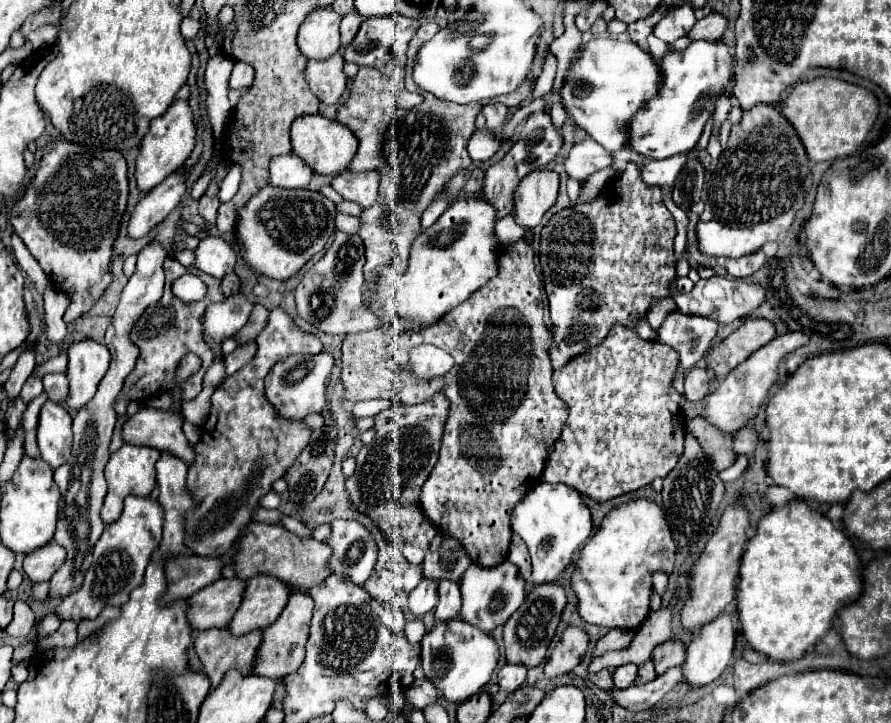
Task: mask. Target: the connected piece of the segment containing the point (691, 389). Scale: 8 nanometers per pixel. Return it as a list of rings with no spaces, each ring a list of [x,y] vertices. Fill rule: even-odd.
[[[691,369],[685,377],[685,399],[687,401],[699,401],[709,393],[709,373],[707,369]]]

